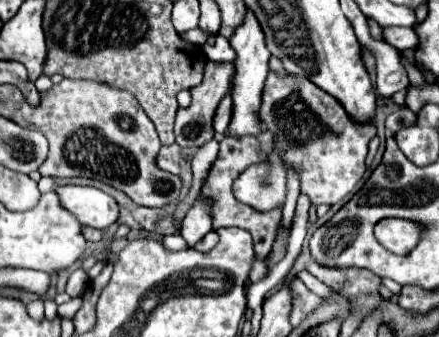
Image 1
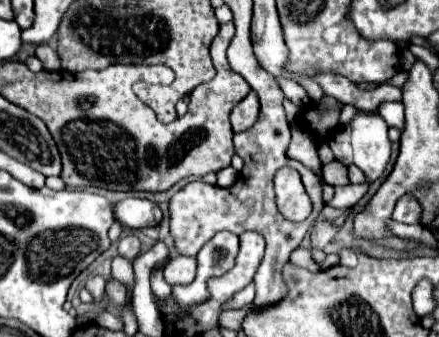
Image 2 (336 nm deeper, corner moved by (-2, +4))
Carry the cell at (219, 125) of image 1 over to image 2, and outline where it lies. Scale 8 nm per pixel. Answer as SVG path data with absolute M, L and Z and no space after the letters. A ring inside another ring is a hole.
M251 91L231 113L233 131L241 133L241 131L251 129L255 125L257 117L259 117L259 97L255 91Z

